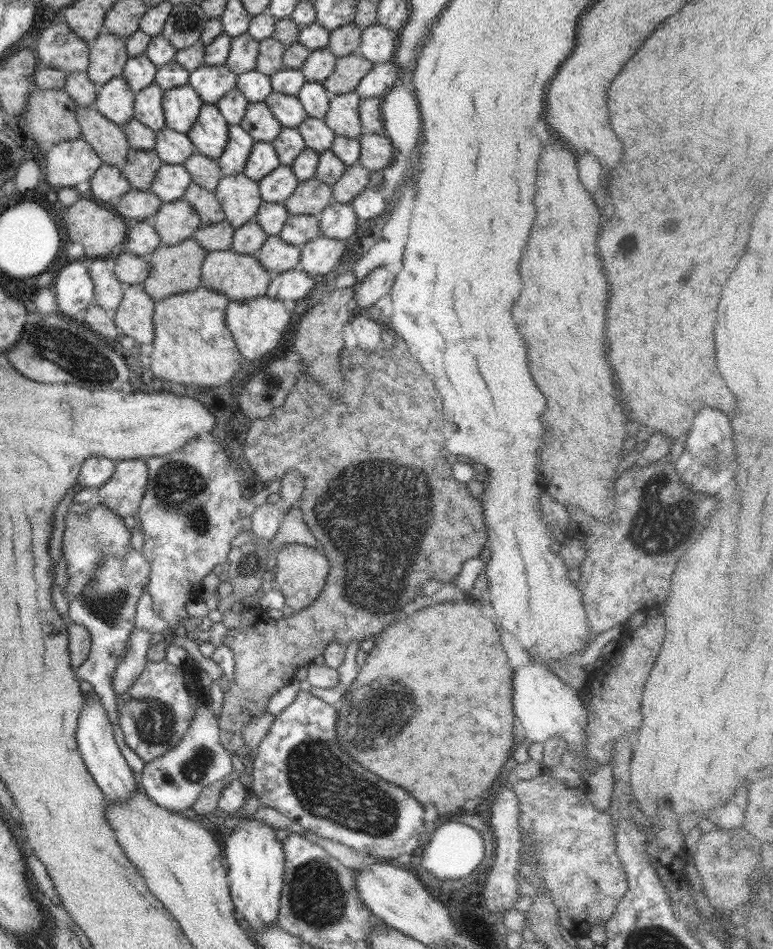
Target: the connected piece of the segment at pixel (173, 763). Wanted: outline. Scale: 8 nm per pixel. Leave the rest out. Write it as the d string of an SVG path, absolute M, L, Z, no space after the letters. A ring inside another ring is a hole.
M187 661L180 666L184 673L184 683L187 684L190 694L198 700L193 710L193 719L187 733L168 750L152 763L146 763L142 772L137 774L138 786L148 795L148 798L167 809L189 814L189 810L196 802L200 792L212 783L222 781L226 777L234 776L231 754L221 745L220 729L214 713L207 703L206 696L201 692L199 684L199 669L194 662Z

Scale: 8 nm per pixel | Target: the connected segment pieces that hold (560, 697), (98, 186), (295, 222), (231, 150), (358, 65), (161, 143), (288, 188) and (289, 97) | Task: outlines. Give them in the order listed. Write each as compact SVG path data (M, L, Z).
M530 662L514 670L512 686L514 712L520 718L526 732L525 737L530 743L543 743L548 737L560 735L567 742L568 751L579 759L585 759L585 730L589 714L592 712L589 712L589 705L580 698L580 691L564 684L552 670L538 662Z
M105 163L96 170L89 183L92 191L91 199L106 206L110 206L118 197L124 196L132 189L119 166Z
M292 214L279 232L279 237L294 246L302 246L320 235L319 217L310 214Z
M229 125L227 146L217 159L223 175L238 175L243 173L248 156L252 152L255 141L244 128L238 125Z
M357 52L343 56L337 59L335 69L323 85L331 96L355 91L358 83L372 67L373 62Z
M165 126L163 130L156 132L156 144L153 150L163 163L184 165L184 162L196 153L196 146L187 134Z
M280 165L257 183L262 202L283 204L293 194L299 182L291 166Z
M273 90L265 103L283 127L297 128L309 117L298 97L292 94L282 94Z

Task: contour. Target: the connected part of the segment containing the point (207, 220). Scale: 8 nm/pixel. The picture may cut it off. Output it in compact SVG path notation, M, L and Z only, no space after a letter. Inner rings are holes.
M190 183L182 200L190 203L196 210L202 225L216 224L225 220L225 213L214 191L210 192L197 184Z

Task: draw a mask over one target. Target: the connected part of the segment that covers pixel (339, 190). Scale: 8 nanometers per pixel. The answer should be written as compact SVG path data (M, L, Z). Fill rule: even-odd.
M360 164L347 166L342 176L331 186L335 203L350 204L351 201L367 188L370 171Z

